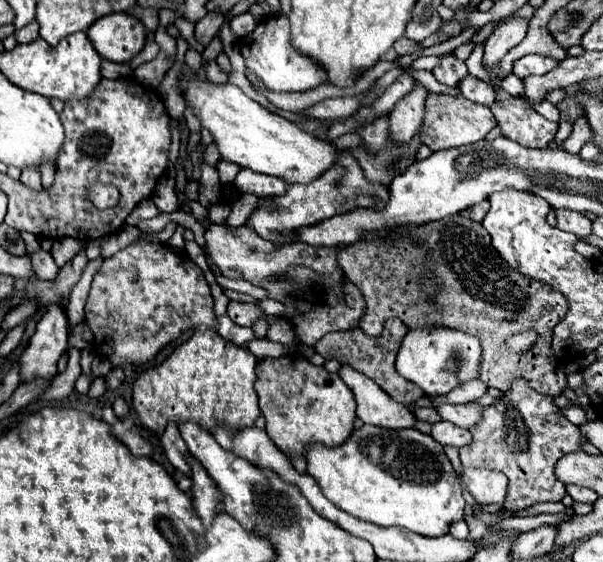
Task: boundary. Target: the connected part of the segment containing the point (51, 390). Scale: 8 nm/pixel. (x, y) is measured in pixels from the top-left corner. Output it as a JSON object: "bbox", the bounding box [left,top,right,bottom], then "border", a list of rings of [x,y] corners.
{"bbox":[39,348,81,402],"border":[[[75,348],[68,349],[67,369],[58,373],[52,380],[47,391],[39,398],[48,402],[62,400],[73,392],[74,384],[81,375],[80,351]]]}

